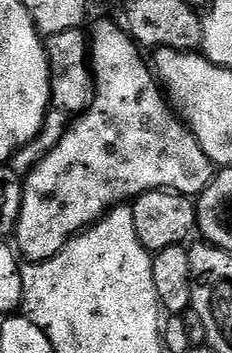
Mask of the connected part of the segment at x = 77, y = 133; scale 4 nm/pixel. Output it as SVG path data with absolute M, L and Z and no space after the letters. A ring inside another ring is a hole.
M98 21L93 22L94 37L92 33L92 56L90 58L90 67L94 71L94 102L91 103L86 110L77 114L71 120L70 126L66 129L65 135L60 139L60 143L56 143L56 147L52 151L48 151L48 155L44 155L44 159L40 159L40 163L35 169L25 174L22 182L22 190L24 191L24 203L20 207L20 219L16 230L16 249L19 254L27 262L31 261L47 261L52 259L58 252L71 241L77 233L81 233L83 229L97 223L101 217L105 217L111 209L118 208L123 203L133 202L135 197L144 195L148 191L156 191L157 189L168 189L171 193L183 193L186 197L197 198L206 188L210 186L213 179L216 166L213 161L208 159L208 155L204 155L204 147L200 147L200 143L194 138L194 132L186 126L186 122L174 112L149 60L142 58L143 50L137 41L130 36L129 32L121 24L118 25L114 21Z

